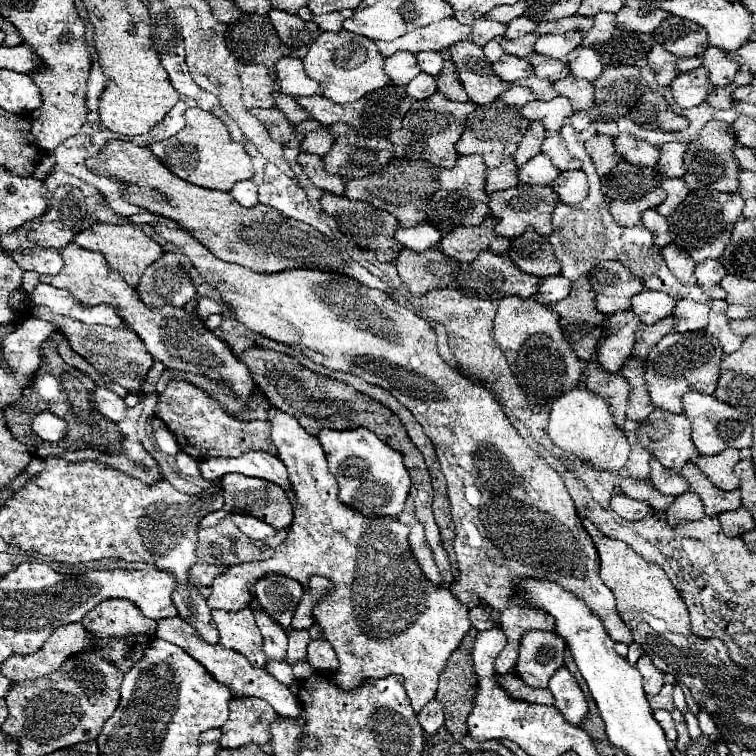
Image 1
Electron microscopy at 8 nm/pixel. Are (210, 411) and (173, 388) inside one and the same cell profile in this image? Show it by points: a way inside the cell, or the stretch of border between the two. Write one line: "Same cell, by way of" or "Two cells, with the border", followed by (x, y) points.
Same cell, by way of (186, 408)

